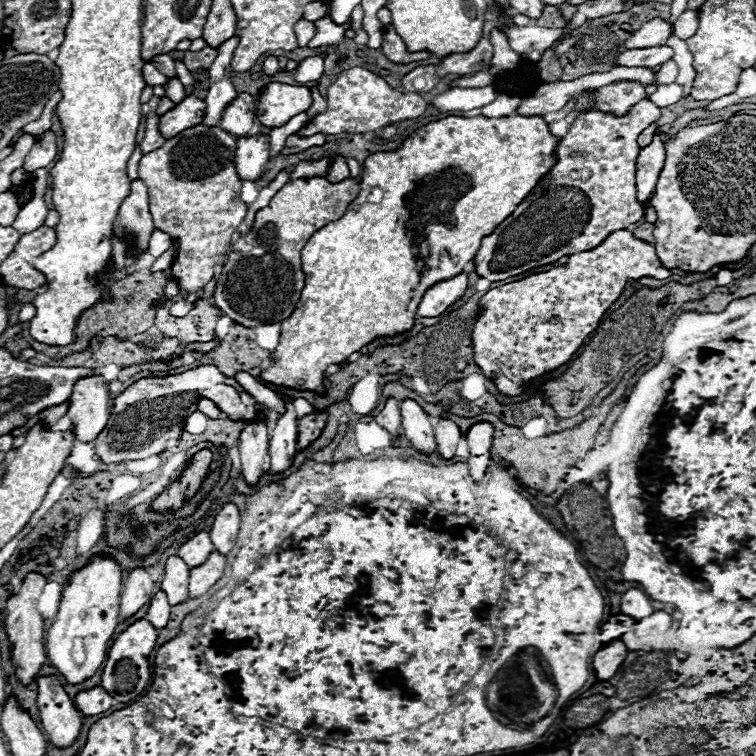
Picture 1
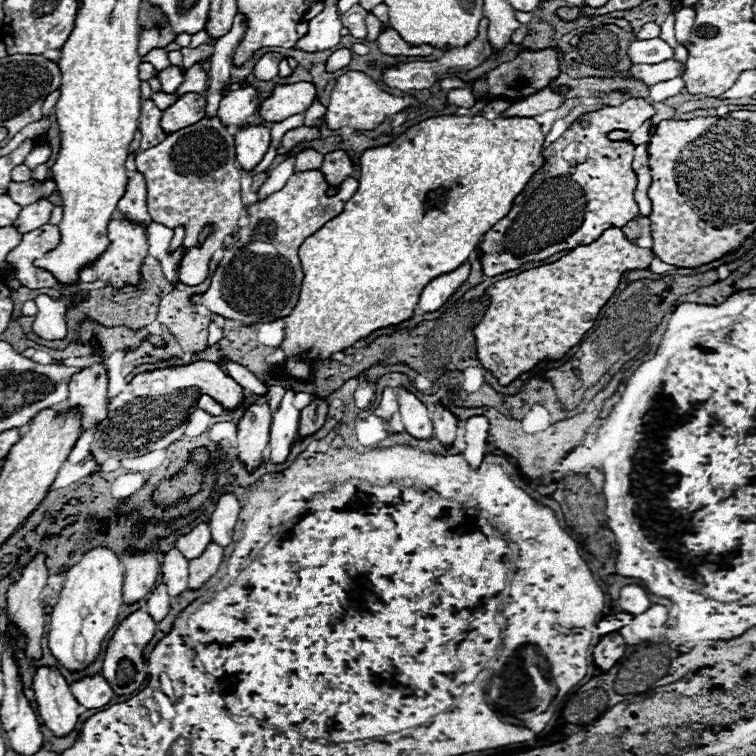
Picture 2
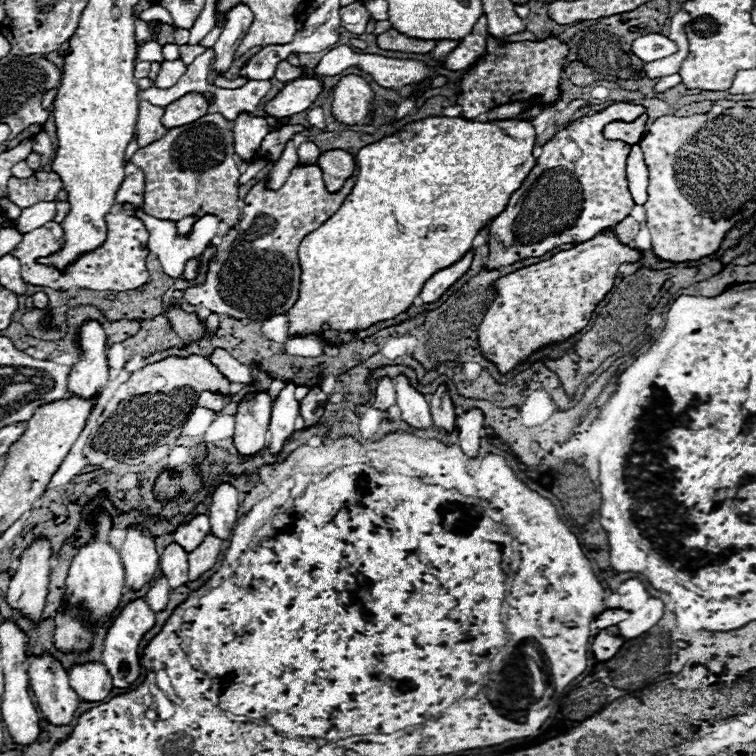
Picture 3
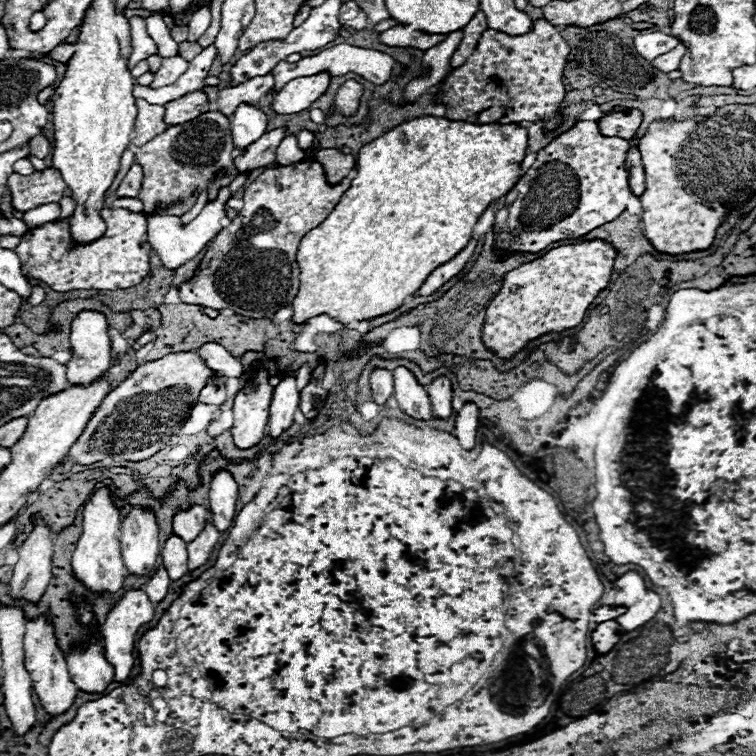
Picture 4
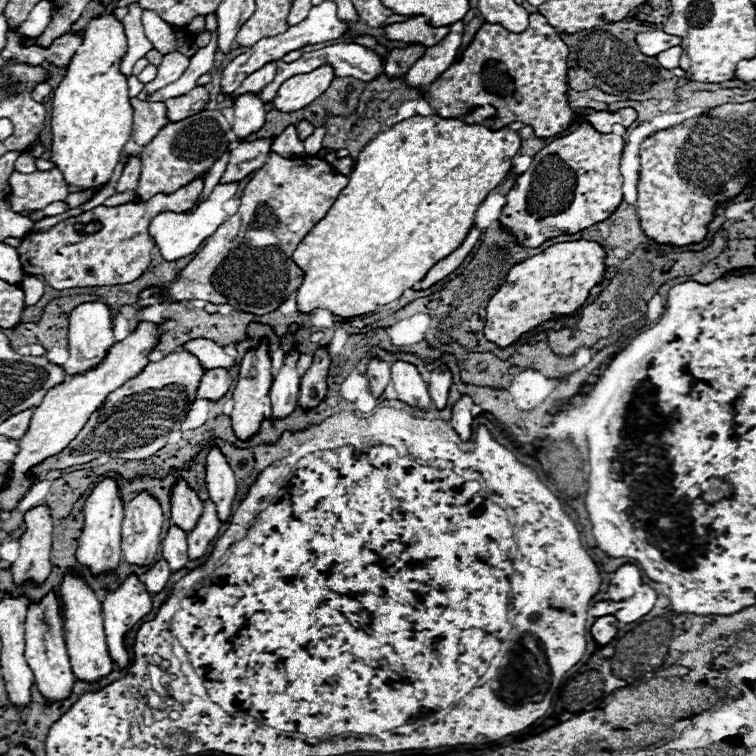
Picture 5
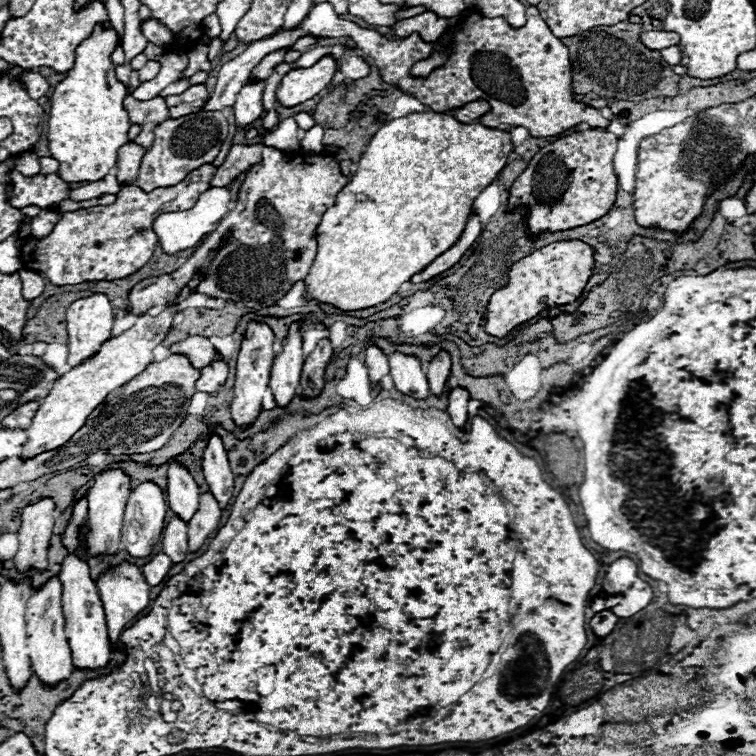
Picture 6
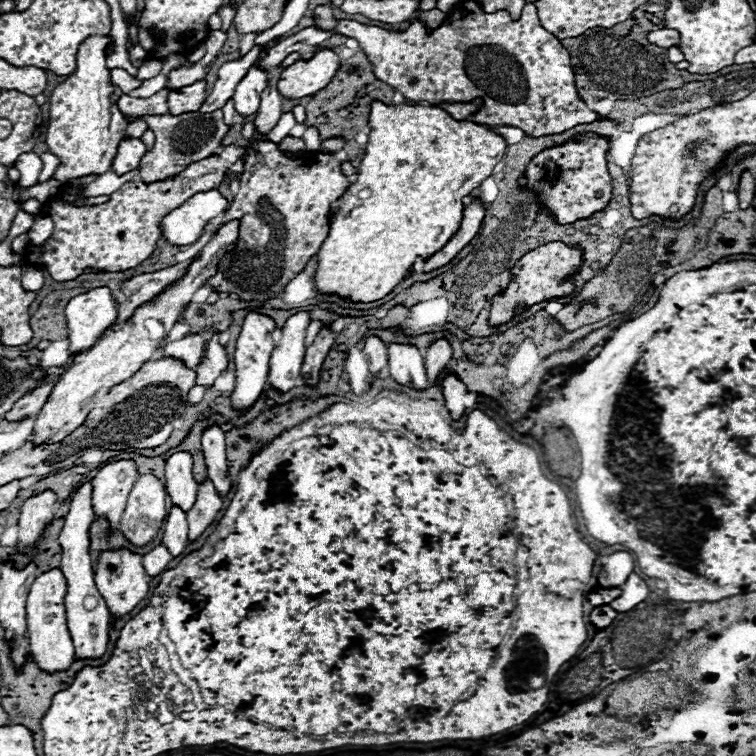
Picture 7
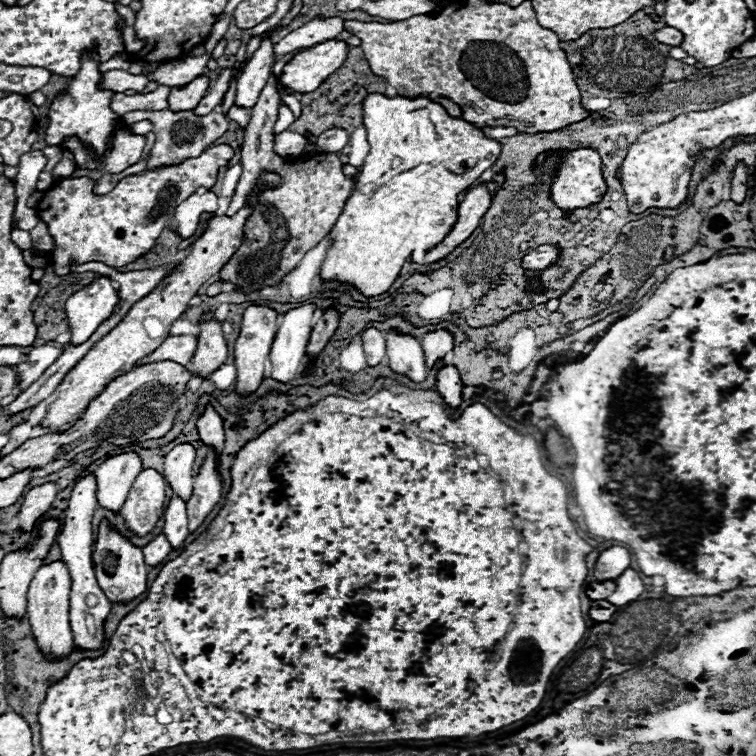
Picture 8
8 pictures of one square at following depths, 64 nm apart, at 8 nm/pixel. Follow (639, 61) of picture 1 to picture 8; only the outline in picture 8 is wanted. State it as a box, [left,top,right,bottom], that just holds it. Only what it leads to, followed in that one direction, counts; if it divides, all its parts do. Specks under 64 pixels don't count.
[656,26,684,46]

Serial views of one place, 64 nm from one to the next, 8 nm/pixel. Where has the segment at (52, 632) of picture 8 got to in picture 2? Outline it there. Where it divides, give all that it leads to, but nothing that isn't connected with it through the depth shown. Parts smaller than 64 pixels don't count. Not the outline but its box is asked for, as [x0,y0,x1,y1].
[32,666,84,736]

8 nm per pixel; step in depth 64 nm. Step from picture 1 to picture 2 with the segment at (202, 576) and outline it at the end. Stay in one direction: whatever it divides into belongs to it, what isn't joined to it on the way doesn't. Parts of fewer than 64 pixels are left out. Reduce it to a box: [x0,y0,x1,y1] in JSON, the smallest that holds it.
[188,542,224,588]

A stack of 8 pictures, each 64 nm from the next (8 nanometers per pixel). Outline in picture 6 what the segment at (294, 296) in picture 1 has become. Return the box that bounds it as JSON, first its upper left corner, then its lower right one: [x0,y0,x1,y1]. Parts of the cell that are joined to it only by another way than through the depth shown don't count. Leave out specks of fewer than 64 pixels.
[128,146,350,314]

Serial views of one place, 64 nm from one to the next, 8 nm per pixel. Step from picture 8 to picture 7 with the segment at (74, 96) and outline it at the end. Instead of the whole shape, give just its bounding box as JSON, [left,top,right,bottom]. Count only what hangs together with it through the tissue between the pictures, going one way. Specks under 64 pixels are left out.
[46,36,128,182]

